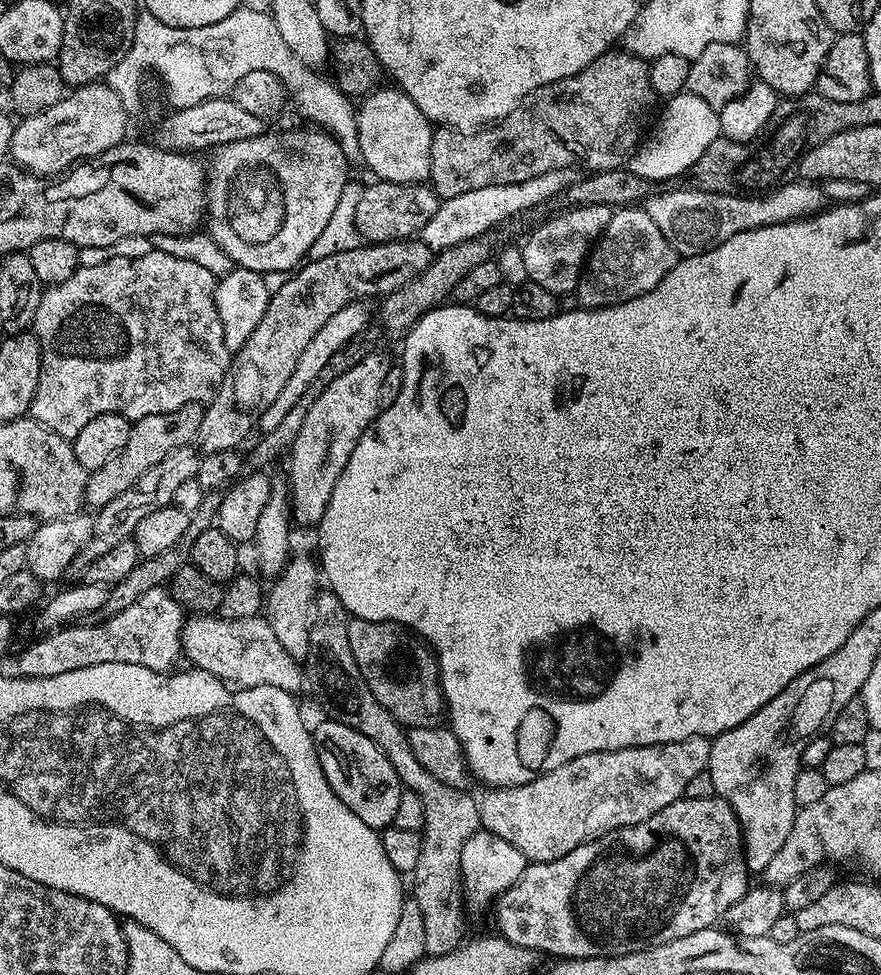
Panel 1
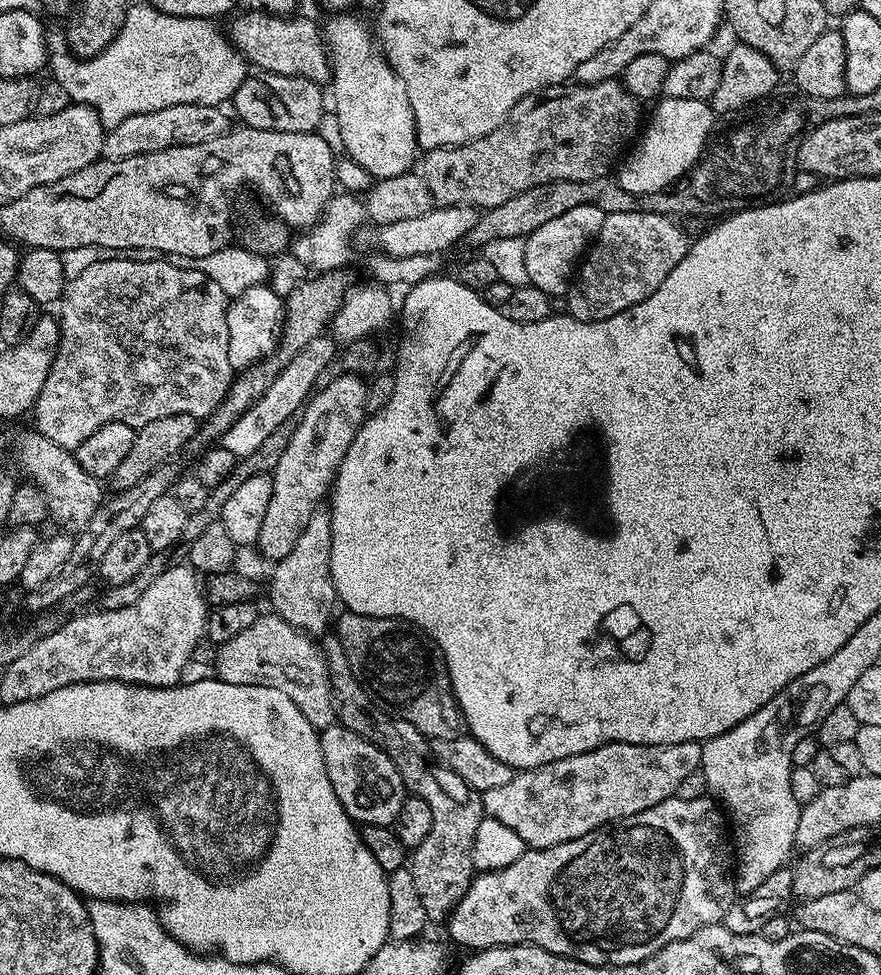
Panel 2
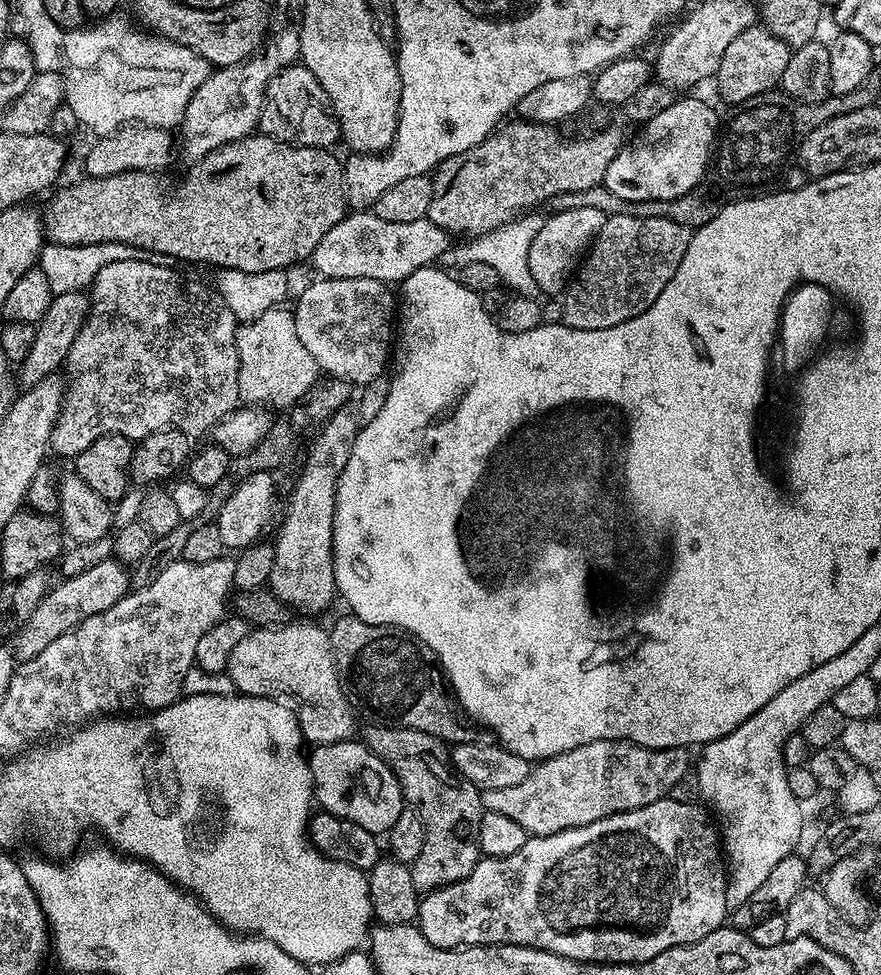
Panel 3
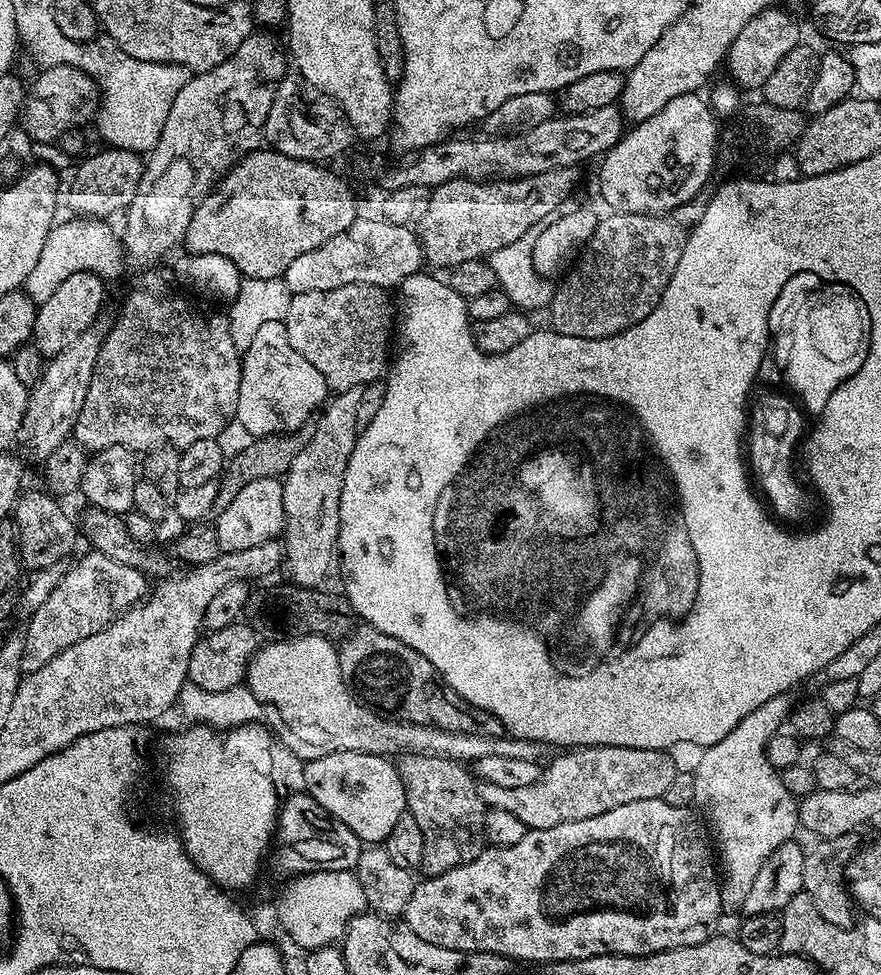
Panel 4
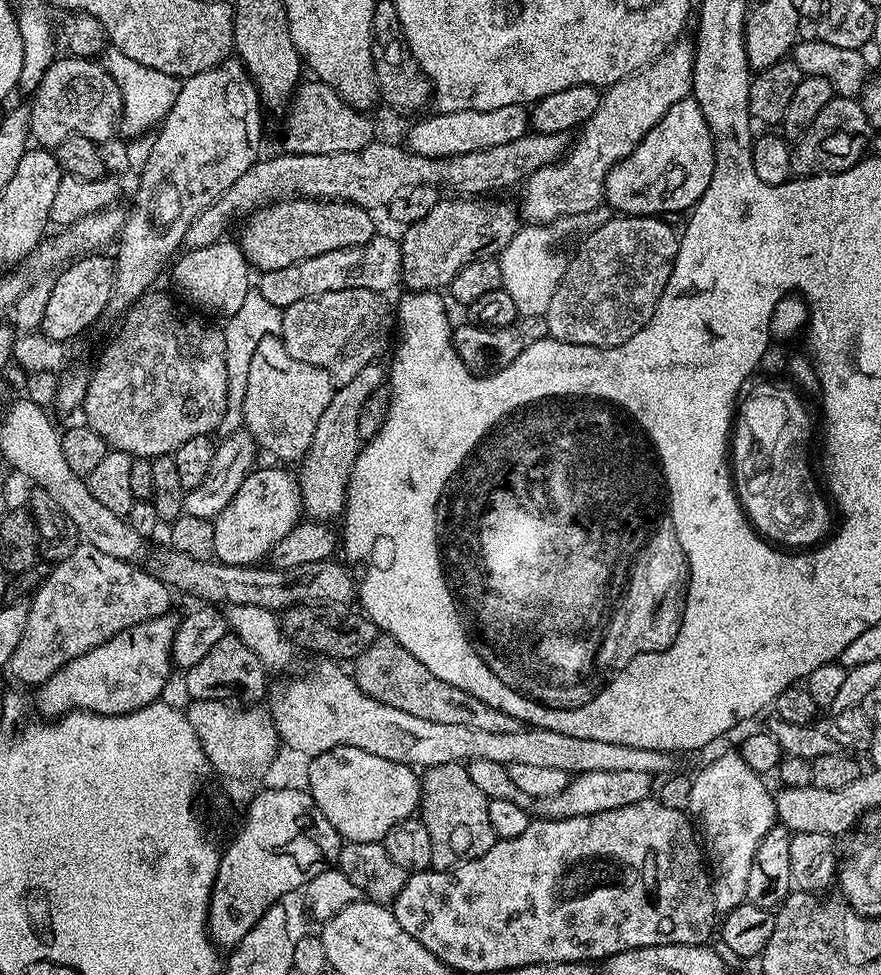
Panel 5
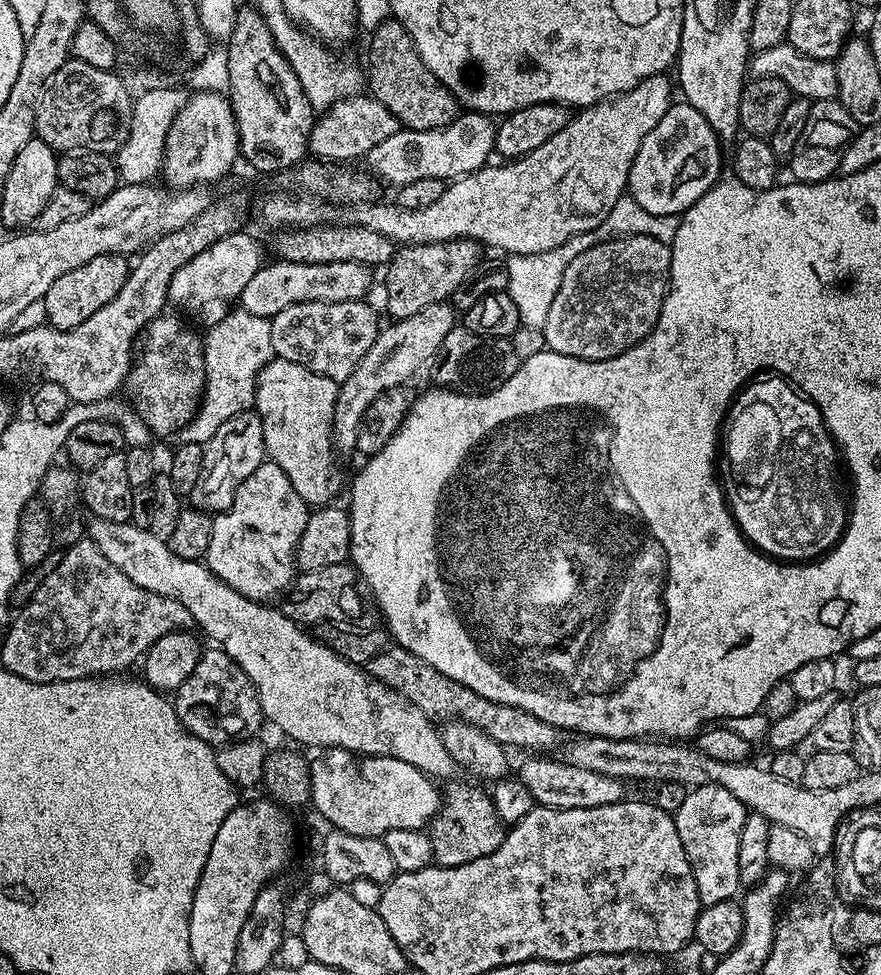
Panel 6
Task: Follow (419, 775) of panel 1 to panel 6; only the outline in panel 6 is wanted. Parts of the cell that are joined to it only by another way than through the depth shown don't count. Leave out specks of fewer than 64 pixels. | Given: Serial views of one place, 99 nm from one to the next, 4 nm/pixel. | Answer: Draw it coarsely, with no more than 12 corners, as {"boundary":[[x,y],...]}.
{"boundary":[[449,783],[430,825],[432,859],[462,866],[498,850],[491,795]]}

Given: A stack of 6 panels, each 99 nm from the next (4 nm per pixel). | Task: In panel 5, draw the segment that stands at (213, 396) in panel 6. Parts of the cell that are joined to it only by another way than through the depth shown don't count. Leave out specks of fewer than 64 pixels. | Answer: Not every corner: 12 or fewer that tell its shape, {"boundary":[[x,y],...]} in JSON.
{"boundary":[[259,291],[223,325],[228,410],[219,431],[242,424],[250,358],[279,333],[283,311]]}

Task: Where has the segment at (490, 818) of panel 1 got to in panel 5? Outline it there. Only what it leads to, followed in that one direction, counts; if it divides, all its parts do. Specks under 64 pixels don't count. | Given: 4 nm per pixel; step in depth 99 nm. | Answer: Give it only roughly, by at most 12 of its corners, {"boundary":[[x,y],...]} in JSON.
{"boundary":[[467,761],[474,786],[545,820],[589,816],[649,799],[642,770],[575,773],[550,798],[532,800],[505,765]]}

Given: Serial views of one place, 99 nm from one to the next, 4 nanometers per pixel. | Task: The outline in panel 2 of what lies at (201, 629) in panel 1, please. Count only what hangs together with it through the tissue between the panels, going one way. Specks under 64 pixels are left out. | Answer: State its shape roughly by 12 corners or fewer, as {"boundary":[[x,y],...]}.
{"boundary":[[257,615],[214,659],[219,679],[282,690],[317,730],[334,724],[313,637]]}

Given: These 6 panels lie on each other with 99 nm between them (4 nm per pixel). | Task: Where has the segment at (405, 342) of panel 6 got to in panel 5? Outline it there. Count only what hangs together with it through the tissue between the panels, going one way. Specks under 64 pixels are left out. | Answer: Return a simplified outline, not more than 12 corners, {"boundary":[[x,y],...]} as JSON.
{"boundary":[[380,362],[333,391],[299,461],[302,512],[344,515],[362,441],[362,402],[385,383]]}

